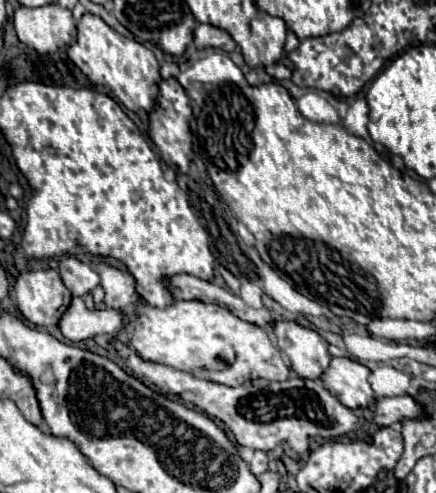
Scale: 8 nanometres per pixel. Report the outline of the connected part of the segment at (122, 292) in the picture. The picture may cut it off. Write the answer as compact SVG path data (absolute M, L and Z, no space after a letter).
M96 262L94 264L98 276L100 276L100 284L106 292L106 306L108 308L126 308L126 306L132 306L138 298L136 294L136 282L134 282L134 276L126 270L118 270L110 264L104 264L104 262Z

